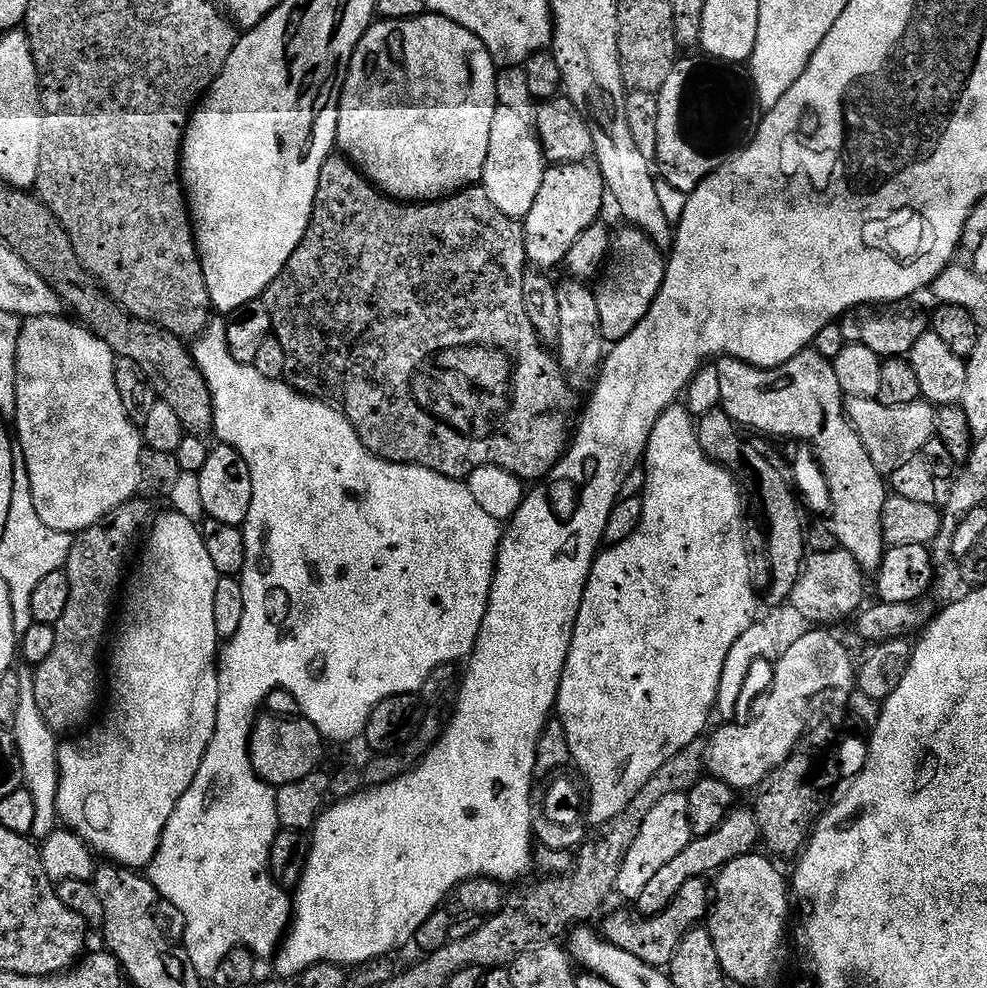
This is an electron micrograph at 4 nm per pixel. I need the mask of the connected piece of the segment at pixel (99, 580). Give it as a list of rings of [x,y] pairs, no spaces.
[[[140,498],[127,500],[110,514],[106,514],[94,526],[79,533],[72,541],[72,549],[68,555],[66,571],[70,578],[70,602],[66,602],[66,614],[55,624],[56,637],[54,650],[46,657],[46,662],[35,665],[36,676],[31,677],[34,690],[34,702],[38,702],[38,710],[42,718],[57,734],[68,732],[88,720],[92,707],[96,704],[96,695],[102,692],[102,660],[100,651],[104,648],[104,631],[108,628],[108,619],[112,616],[112,603],[116,600],[116,591],[120,588],[120,579],[124,576],[124,559],[132,552],[132,547],[141,539],[142,533],[149,527],[150,515],[145,501]]]

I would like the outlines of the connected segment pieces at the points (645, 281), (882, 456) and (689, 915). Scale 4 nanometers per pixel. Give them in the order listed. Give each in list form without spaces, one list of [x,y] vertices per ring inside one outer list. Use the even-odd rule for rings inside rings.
[[[627,227],[613,237],[605,270],[595,289],[600,332],[613,344],[630,334],[649,312],[665,281],[667,259],[663,251],[644,233]]]
[[[847,397],[844,411],[852,429],[862,438],[870,454],[870,462],[879,470],[880,475],[888,478],[898,466],[906,466],[914,457],[921,455],[926,446],[936,436],[937,409],[921,398],[906,406],[882,406],[880,401],[870,398]]]
[[[707,879],[691,880],[678,890],[674,902],[666,906],[657,916],[647,917],[644,924],[636,924],[635,915],[627,916],[624,912],[616,912],[613,916],[605,915],[602,935],[618,950],[624,950],[626,954],[634,954],[634,958],[642,958],[650,966],[661,970],[667,969],[672,962],[672,955],[678,950],[678,946],[684,941],[684,936],[690,929],[697,927],[709,915],[710,912],[710,884]]]

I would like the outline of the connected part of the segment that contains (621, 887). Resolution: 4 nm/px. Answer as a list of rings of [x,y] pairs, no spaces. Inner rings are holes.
[[[667,795],[646,815],[634,844],[630,846],[629,852],[621,862],[614,889],[615,895],[625,896],[628,902],[634,902],[638,894],[642,894],[642,889],[654,878],[654,874],[658,874],[658,870],[662,870],[662,866],[666,866],[666,862],[672,861],[677,854],[682,854],[682,850],[686,850],[686,846],[693,839],[692,827],[688,821],[687,795]]]

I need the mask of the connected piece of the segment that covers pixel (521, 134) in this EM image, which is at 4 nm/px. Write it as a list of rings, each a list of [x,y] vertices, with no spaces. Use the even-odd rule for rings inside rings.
[[[512,106],[497,107],[494,122],[490,126],[490,150],[486,154],[482,187],[490,202],[503,216],[511,220],[523,221],[542,190],[542,178],[546,171],[546,161],[536,139],[533,125],[519,116]]]

